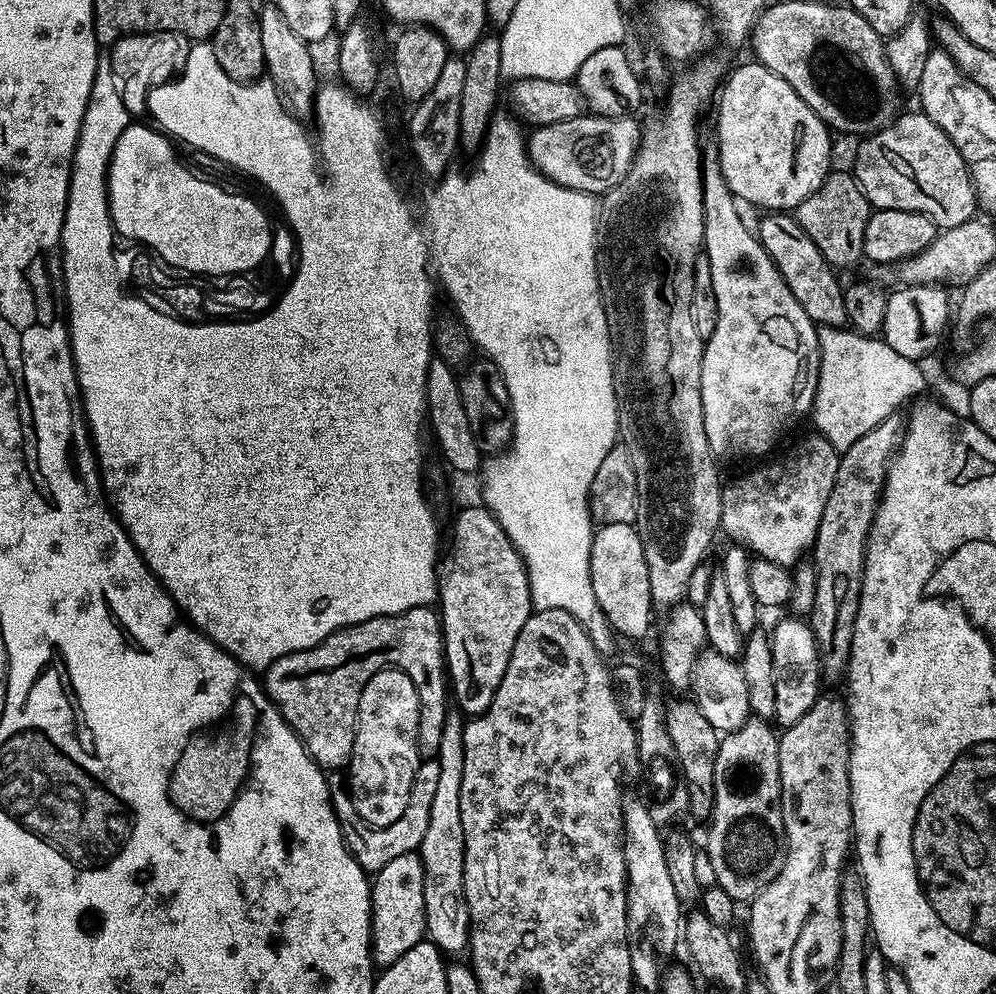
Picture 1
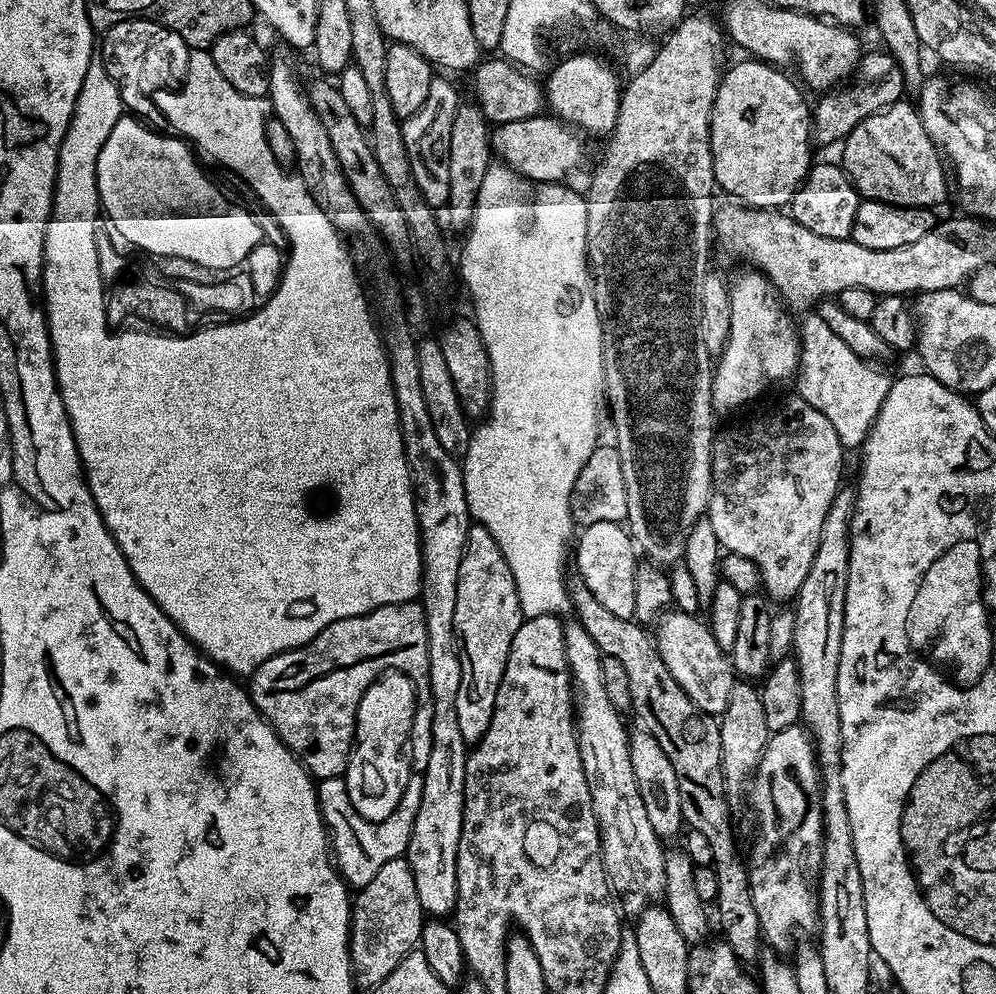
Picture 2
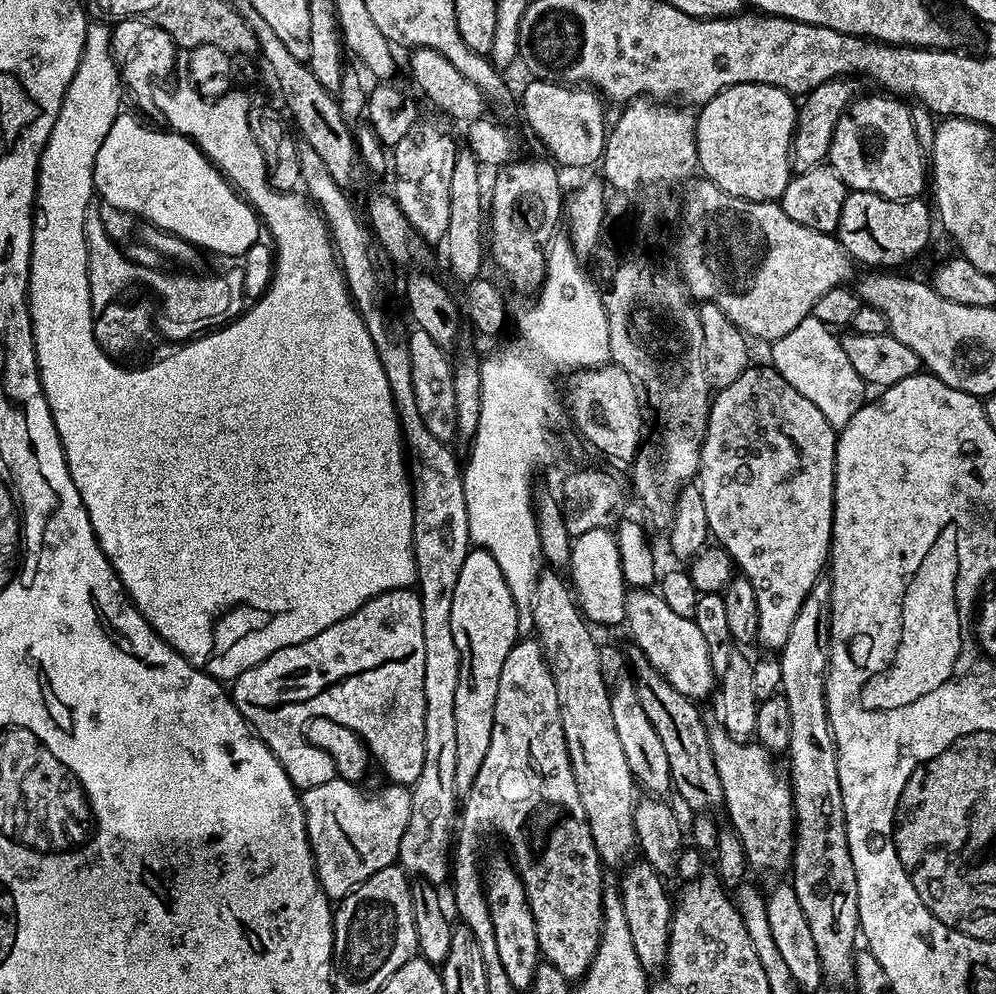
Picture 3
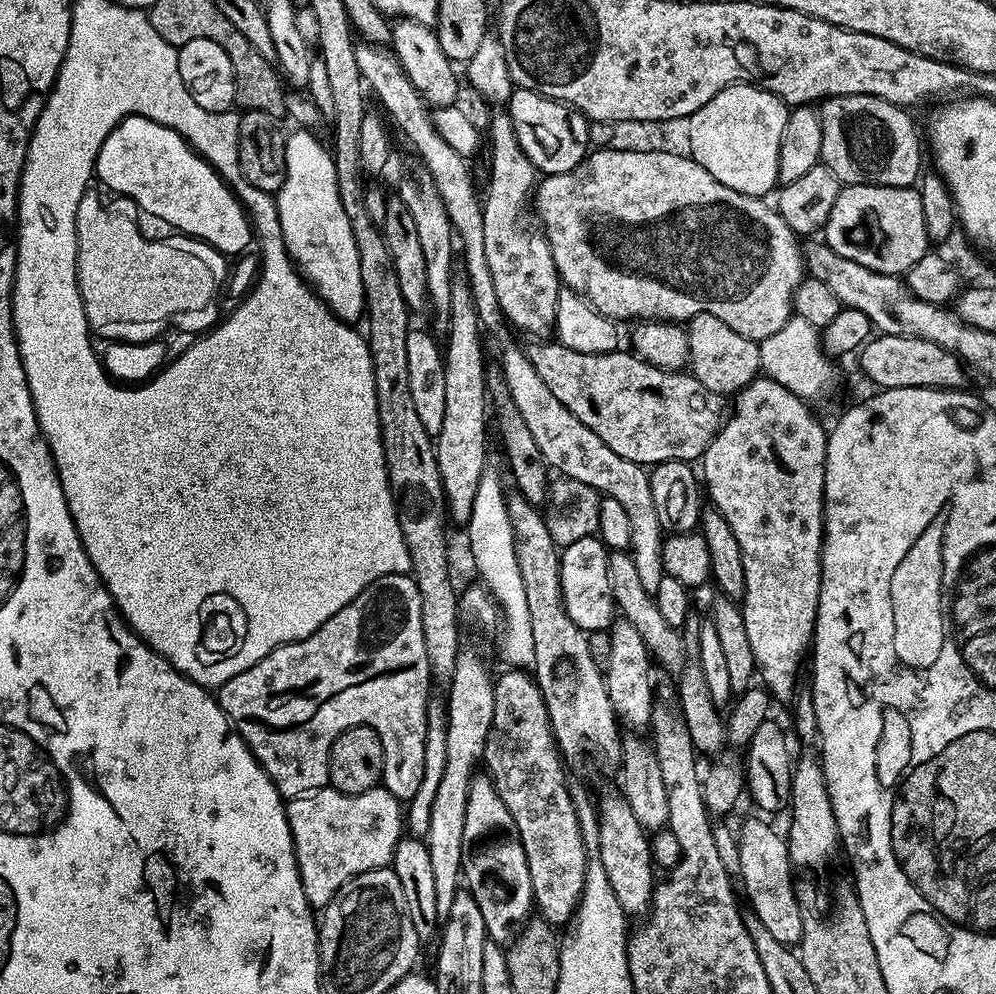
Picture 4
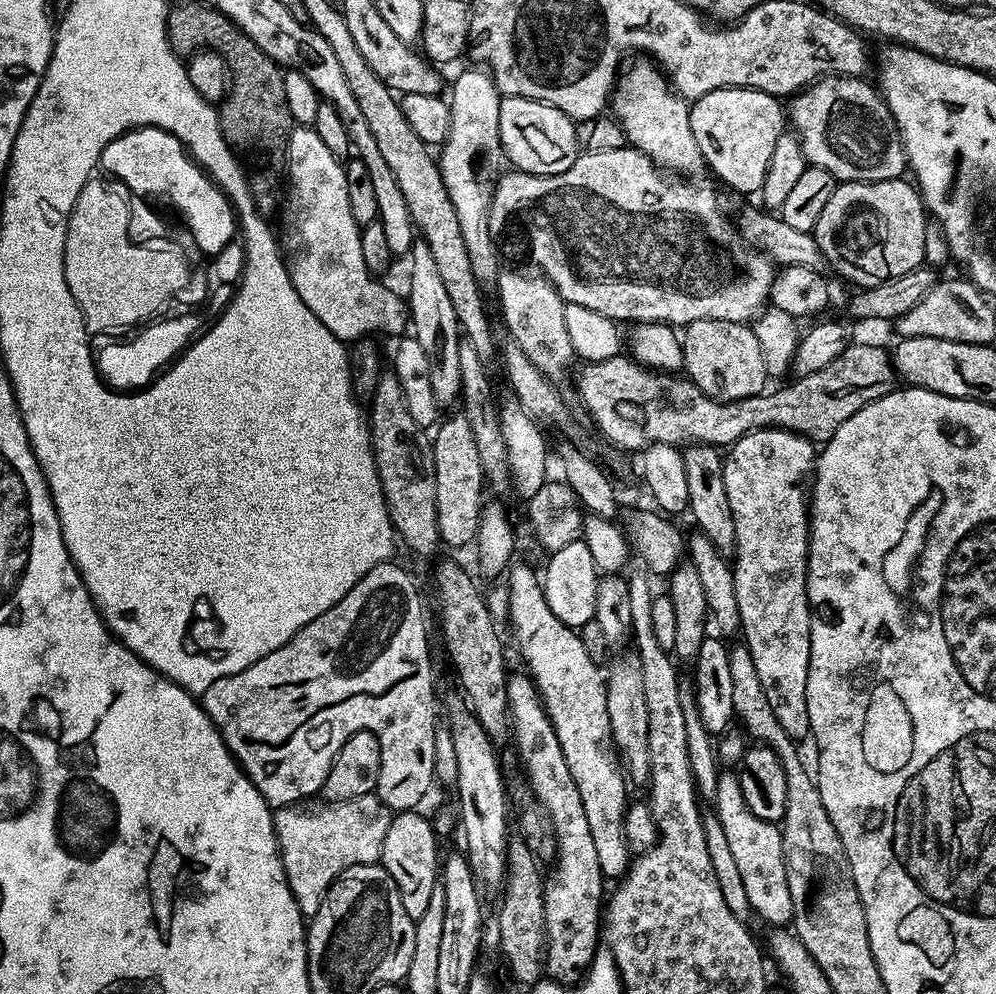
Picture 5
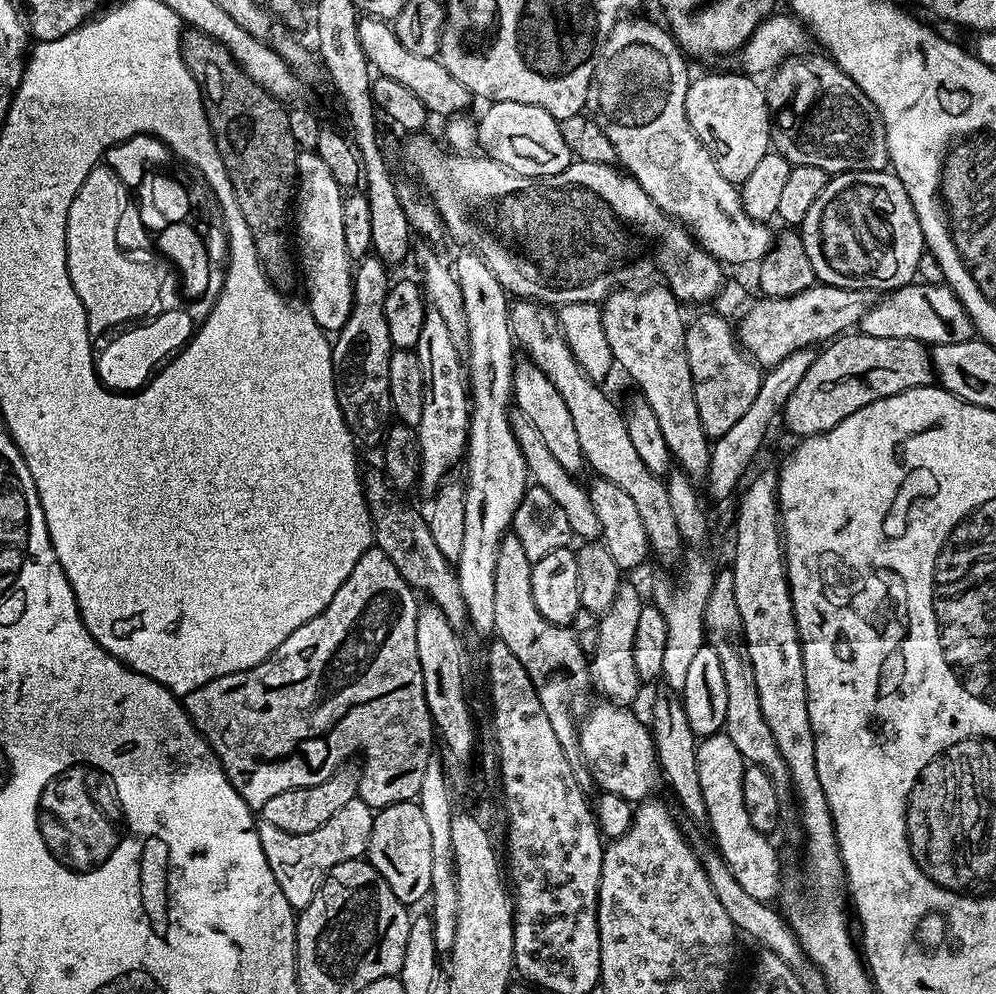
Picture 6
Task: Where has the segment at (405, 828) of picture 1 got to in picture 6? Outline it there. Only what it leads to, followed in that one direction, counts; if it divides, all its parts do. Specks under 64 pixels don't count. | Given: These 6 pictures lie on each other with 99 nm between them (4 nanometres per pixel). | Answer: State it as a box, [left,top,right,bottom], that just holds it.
[256,798,374,910]

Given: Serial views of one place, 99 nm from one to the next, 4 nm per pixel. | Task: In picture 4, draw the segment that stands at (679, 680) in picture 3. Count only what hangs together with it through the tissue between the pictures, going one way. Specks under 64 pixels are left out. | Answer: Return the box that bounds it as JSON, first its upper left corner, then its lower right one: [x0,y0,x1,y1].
[608,550,686,674]

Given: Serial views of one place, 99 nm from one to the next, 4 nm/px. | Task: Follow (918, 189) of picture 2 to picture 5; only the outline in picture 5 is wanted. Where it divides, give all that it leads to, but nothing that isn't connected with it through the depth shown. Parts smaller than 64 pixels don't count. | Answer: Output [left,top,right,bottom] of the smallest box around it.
[786,76,906,182]

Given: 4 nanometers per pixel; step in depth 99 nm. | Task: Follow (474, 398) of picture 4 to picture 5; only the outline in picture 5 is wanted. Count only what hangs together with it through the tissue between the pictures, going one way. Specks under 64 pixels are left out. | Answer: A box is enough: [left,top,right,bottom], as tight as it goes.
[431,415,486,548]

